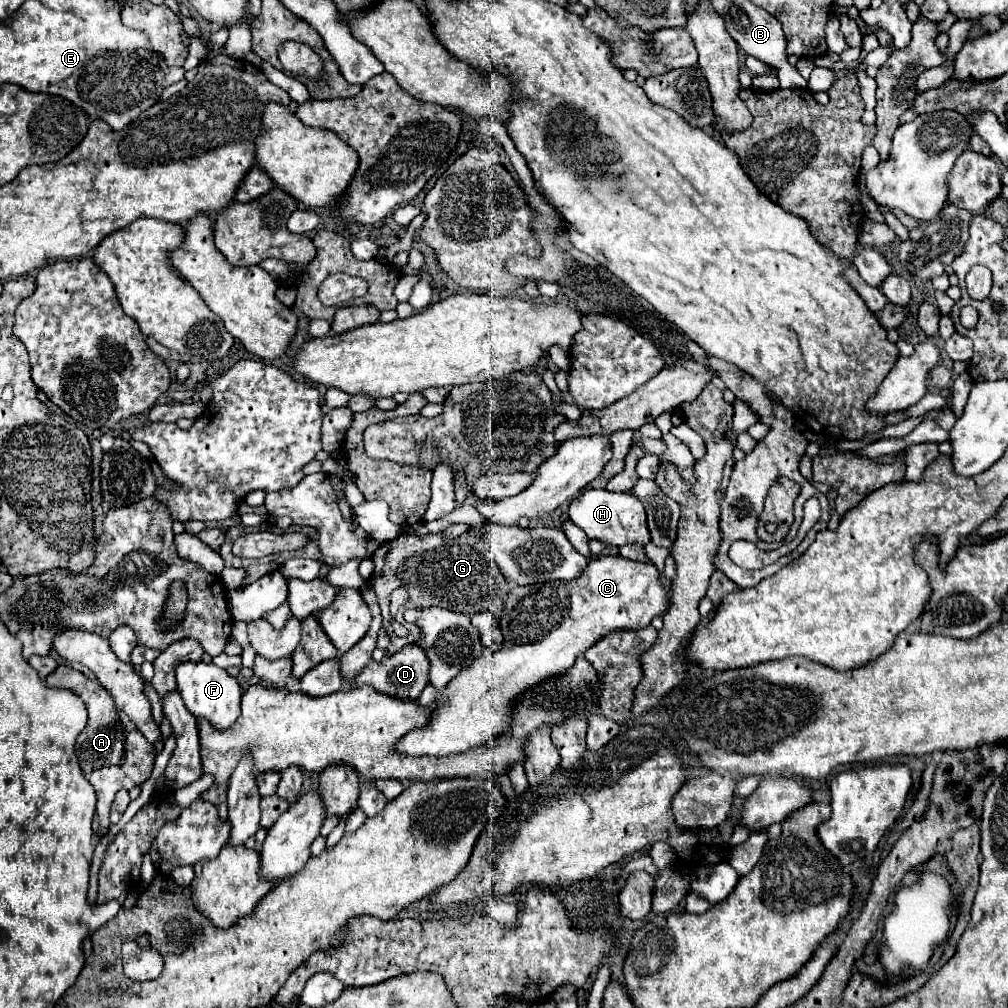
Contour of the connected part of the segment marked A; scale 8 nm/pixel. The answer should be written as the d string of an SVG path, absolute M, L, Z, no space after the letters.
M58 666L48 678L46 678L46 684L52 686L52 688L66 688L66 690L72 690L74 694L78 694L86 708L88 708L88 724L86 728L80 732L78 736L78 742L76 742L76 756L82 762L90 762L90 770L98 770L102 766L110 766L110 764L118 764L122 758L122 750L124 750L124 738L126 738L126 732L124 732L124 726L122 726L122 720L120 720L120 714L118 714L118 708L114 704L114 698L110 696L110 692L98 684L96 680L90 680L88 676L84 676L82 672L76 672L68 666Z

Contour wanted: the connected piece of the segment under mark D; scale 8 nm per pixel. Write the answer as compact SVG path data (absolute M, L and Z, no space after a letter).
M408 644L400 652L384 656L380 662L370 660L366 670L358 674L354 688L370 684L390 696L418 698L428 684L428 672L430 664L424 650L416 644Z

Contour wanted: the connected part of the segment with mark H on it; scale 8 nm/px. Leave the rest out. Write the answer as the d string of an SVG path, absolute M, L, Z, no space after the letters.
M584 490L574 502L570 502L570 520L586 532L590 540L598 540L604 546L620 548L624 544L648 544L650 532L646 526L646 510L632 492L608 492L608 490Z

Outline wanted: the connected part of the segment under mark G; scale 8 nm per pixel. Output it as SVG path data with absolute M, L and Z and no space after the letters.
M466 532L454 540L444 540L438 534L414 536L400 534L396 540L382 544L374 554L374 572L370 576L370 586L376 592L384 628L390 632L388 604L394 588L404 586L410 594L410 606L426 608L426 606L442 606L454 612L476 614L482 610L496 612L502 608L504 598L508 594L508 584L500 574L492 554L482 542L480 534Z

